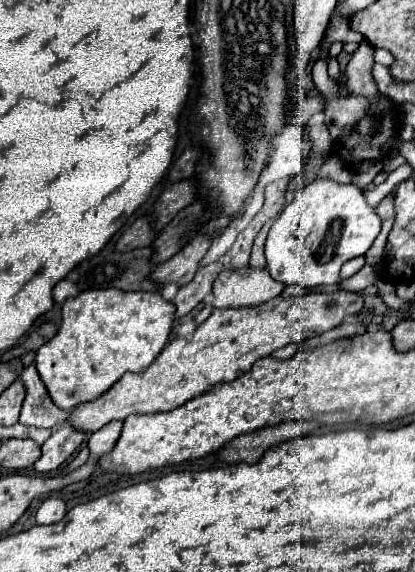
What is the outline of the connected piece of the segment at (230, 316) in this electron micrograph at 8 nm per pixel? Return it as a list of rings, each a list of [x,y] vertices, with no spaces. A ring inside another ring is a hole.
[[[340,290],[334,294],[310,292],[290,298],[276,296],[260,306],[212,310],[208,320],[194,330],[192,338],[174,338],[144,374],[126,372],[110,390],[106,390],[106,394],[72,408],[68,424],[78,432],[92,434],[108,422],[124,420],[130,414],[156,414],[172,410],[190,400],[190,396],[198,396],[202,388],[210,388],[210,384],[222,380],[232,380],[238,372],[250,368],[258,358],[268,356],[290,342],[302,342],[310,336],[336,328],[346,314],[358,314],[362,306],[364,300],[360,294]]]

